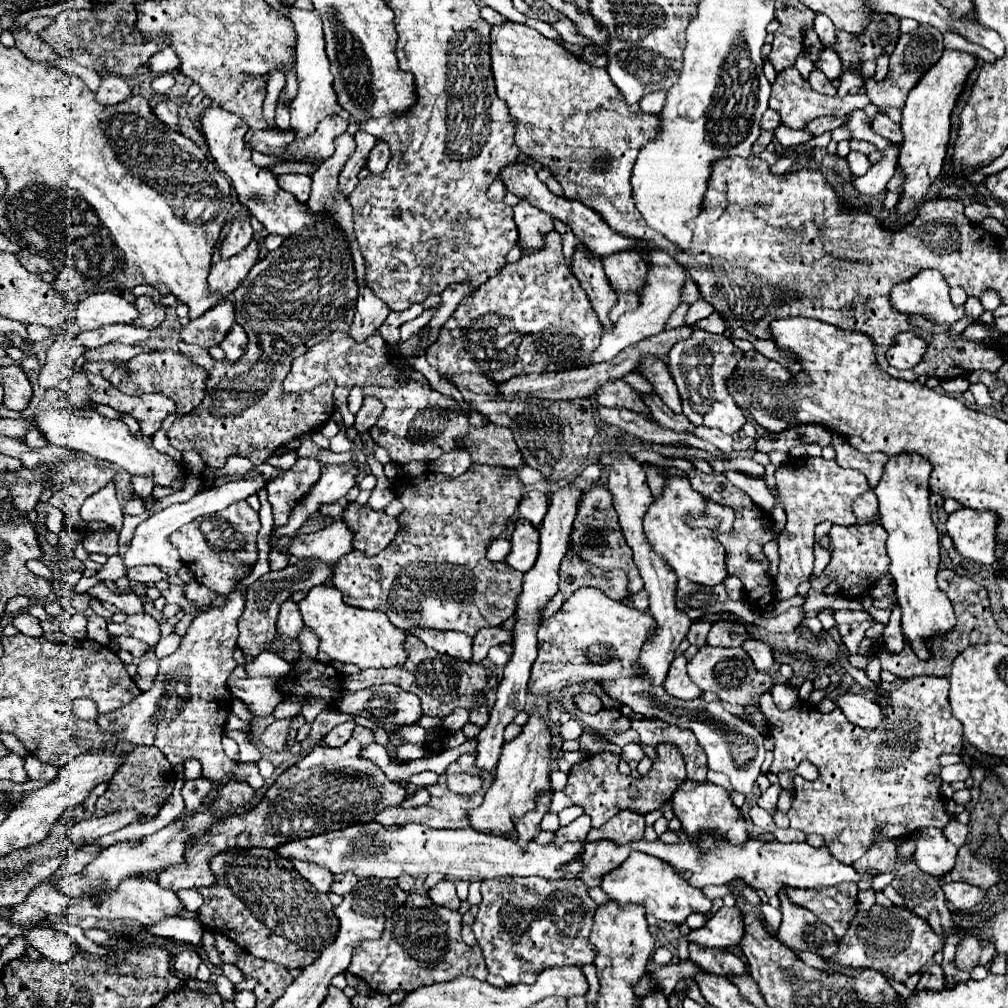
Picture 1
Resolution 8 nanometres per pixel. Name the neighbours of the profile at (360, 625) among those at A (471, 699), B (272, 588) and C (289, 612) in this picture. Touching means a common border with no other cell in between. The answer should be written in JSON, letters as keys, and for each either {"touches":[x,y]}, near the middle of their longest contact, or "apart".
{"A":{"touches":[406,652]},"B":{"touches":[315,586]},"C":{"touches":[300,614]}}

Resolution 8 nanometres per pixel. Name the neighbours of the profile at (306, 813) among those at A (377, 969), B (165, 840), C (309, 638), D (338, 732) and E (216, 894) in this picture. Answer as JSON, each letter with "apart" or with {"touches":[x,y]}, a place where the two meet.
{"A":"apart","B":{"touches":[186,846]},"C":"apart","D":{"touches":[343,743]},"E":{"touches":[229,849]}}

